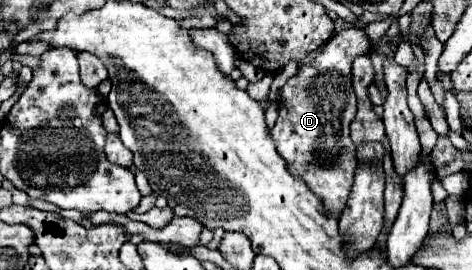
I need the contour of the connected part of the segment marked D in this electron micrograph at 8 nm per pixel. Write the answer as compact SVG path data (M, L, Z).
M351 27L335 33L325 49L317 53L317 65L303 65L301 71L285 83L277 99L279 119L271 131L277 149L287 161L289 171L301 177L335 217L339 217L347 205L357 167L355 145L349 139L349 125L357 113L351 65L355 57L369 55L373 49L377 49L377 45L371 43L365 29Z

